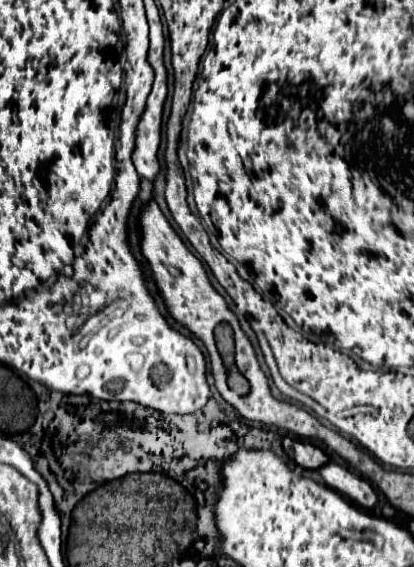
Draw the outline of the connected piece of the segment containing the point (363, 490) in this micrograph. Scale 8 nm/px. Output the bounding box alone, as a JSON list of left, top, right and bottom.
[320,462,378,510]

